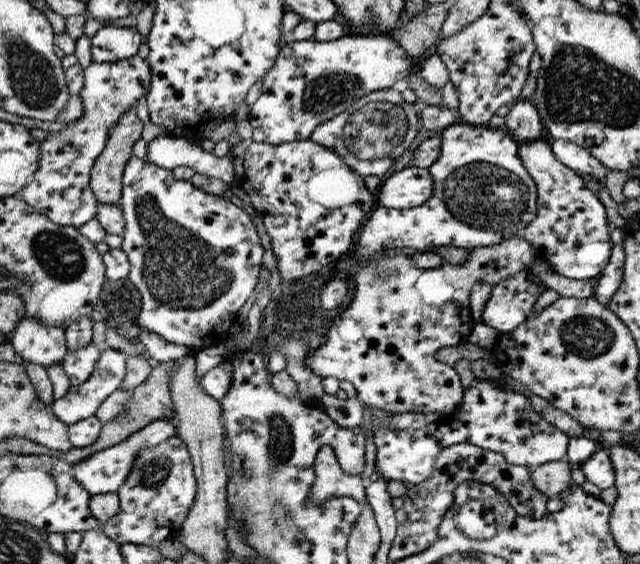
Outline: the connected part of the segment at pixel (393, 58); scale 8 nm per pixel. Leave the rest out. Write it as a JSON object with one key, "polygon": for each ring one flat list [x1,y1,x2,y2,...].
{"polygon":[[391,32,386,35,348,35,333,41,292,40,280,49,276,63,262,79,260,98,249,109,247,123,252,126,251,139,270,145,308,139,321,123,352,109,360,98,386,90,386,87,396,85,400,79,410,77,410,67,412,59,391,36]]}

